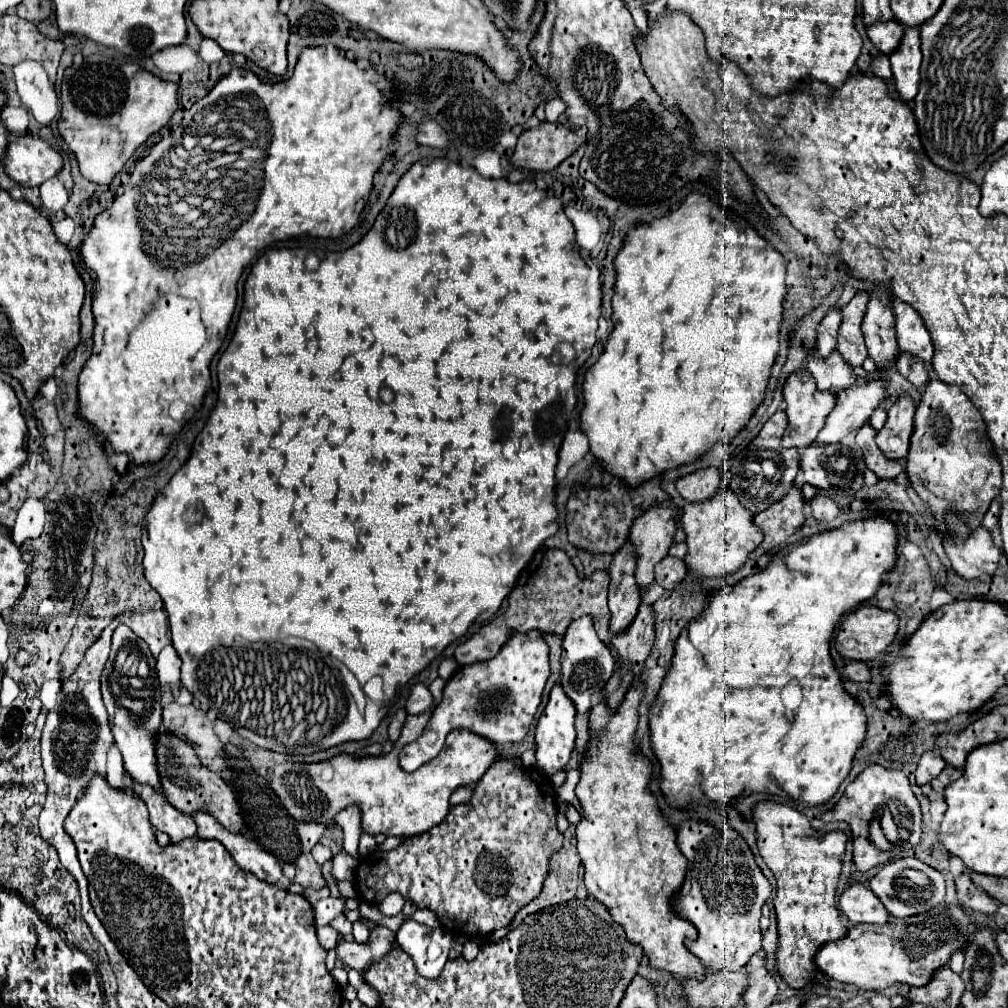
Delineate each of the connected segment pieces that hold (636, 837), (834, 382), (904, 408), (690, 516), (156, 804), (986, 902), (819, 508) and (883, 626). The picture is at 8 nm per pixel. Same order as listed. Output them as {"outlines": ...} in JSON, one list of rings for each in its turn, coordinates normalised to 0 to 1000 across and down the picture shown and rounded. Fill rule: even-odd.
{"outlines":[[[[630,672],[612,703],[606,703],[600,691],[596,691],[594,699],[586,701],[584,705],[584,737],[576,751],[576,775],[570,781],[570,789],[574,791],[578,801],[578,811],[572,818],[572,844],[578,852],[582,884],[606,904],[606,910],[612,916],[620,920],[624,934],[638,938],[638,943],[644,949],[646,957],[662,961],[676,971],[695,971],[699,957],[680,939],[680,932],[689,932],[691,924],[684,914],[670,910],[664,896],[680,870],[682,854],[672,840],[670,822],[662,816],[660,809],[652,799],[652,791],[644,785],[648,757],[638,747],[634,747],[630,739],[630,727],[634,717],[632,709],[638,691],[640,678]]],[[[830,348],[824,350],[822,354],[818,354],[816,358],[813,358],[813,354],[803,350],[799,364],[807,372],[813,386],[834,388],[846,380],[844,364],[840,364],[840,358],[834,356],[834,352]],[[836,366],[838,366],[838,370],[836,370]]],[[[902,392],[890,394],[890,398],[882,406],[882,414],[878,424],[870,430],[870,441],[880,453],[894,455],[902,447],[902,436],[906,430],[906,412],[908,400]]],[[[717,481],[713,487],[695,499],[680,499],[676,511],[678,527],[682,529],[684,549],[680,553],[682,563],[689,570],[697,572],[723,572],[727,570],[743,553],[747,545],[757,537],[757,527],[749,521],[743,505],[735,501],[731,489]]],[[[132,775],[132,785],[146,797],[150,818],[154,822],[164,824],[170,830],[170,836],[180,836],[180,834],[193,828],[195,820],[193,820],[193,814],[189,813],[189,809],[180,807],[178,803],[174,803],[162,791],[162,787],[154,785],[148,779],[140,779],[136,775]]],[[[953,866],[947,872],[947,880],[949,880],[949,892],[951,892],[953,900],[963,902],[963,904],[973,904],[979,908],[989,904],[989,900],[991,900],[989,894],[985,894],[977,884],[967,880],[961,866]]],[[[809,491],[805,497],[803,497],[803,503],[805,503],[805,511],[811,515],[811,517],[824,517],[826,513],[832,511],[832,503],[830,499],[822,493],[822,491]]],[[[856,600],[838,612],[838,616],[834,618],[834,622],[830,626],[828,642],[840,654],[866,656],[870,650],[874,650],[888,636],[890,624],[892,624],[892,612],[888,610],[888,606],[876,606],[872,602]]]]}

